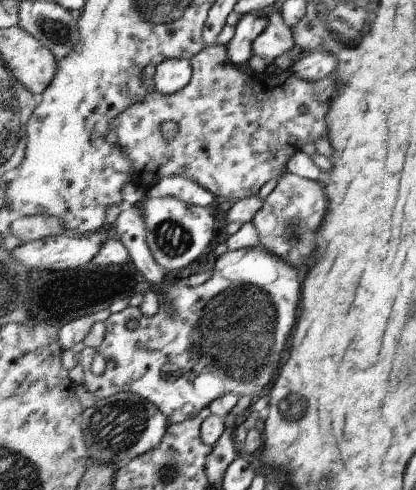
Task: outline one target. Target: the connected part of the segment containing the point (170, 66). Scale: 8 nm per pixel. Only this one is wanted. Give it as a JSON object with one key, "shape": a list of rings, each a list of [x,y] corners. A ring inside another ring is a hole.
{"shape":[[[166,59],[156,65],[156,71],[149,86],[162,95],[173,95],[184,89],[192,75],[191,62],[187,59]]]}

